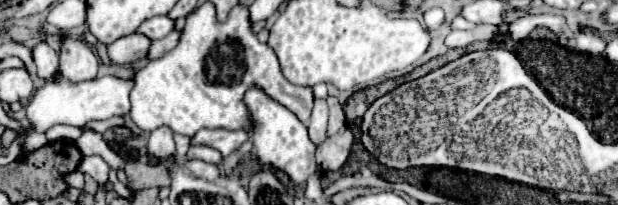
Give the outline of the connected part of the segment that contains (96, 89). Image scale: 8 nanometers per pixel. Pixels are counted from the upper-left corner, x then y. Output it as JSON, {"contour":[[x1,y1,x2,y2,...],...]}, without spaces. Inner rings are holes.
{"contour":[[54,73,52,81,46,81,32,97,32,101,26,107,26,119,32,125,34,133,46,133,54,125,74,125,84,127,90,121,104,121,114,115,126,115,130,111,128,93,132,89,132,81,124,81,112,75,94,79,94,81,82,81,72,83,64,79,60,73]]}

